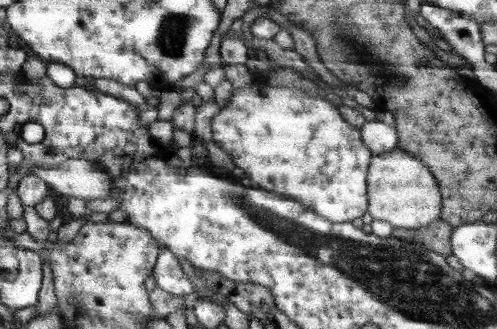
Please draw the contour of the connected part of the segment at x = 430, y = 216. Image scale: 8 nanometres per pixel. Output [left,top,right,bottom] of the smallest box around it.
[368,147,443,229]

